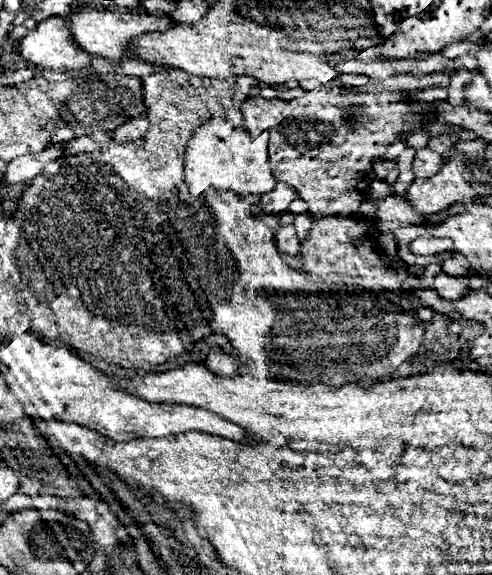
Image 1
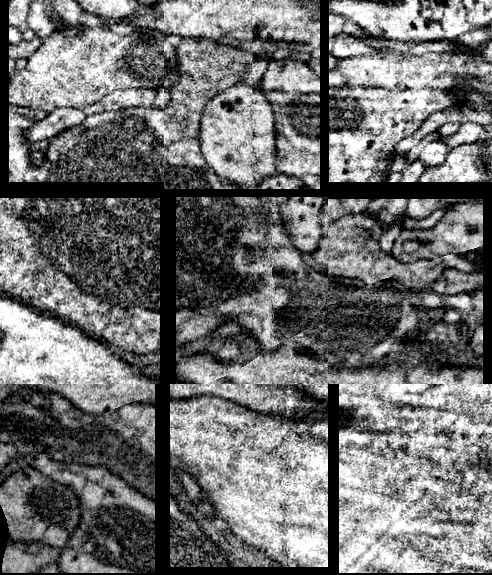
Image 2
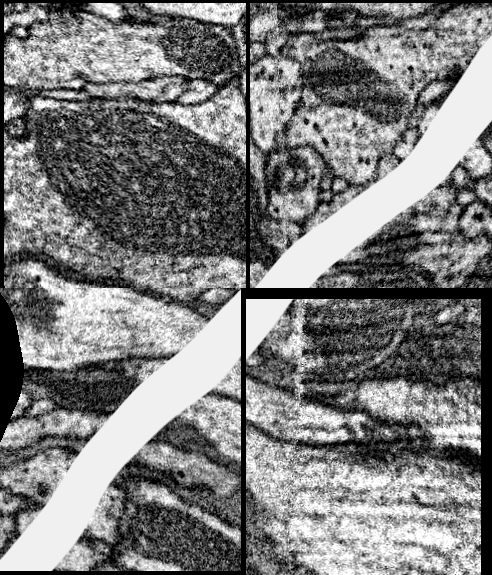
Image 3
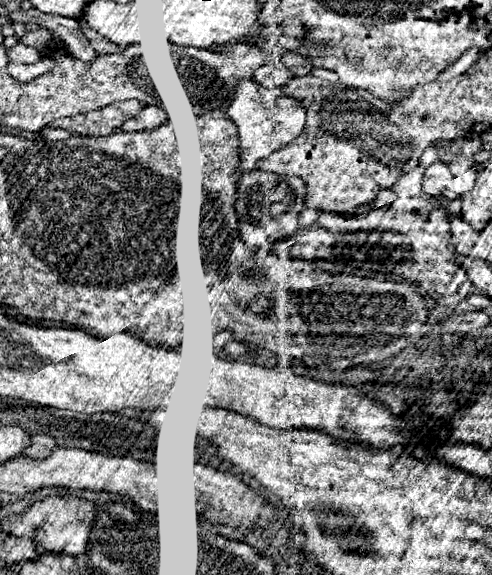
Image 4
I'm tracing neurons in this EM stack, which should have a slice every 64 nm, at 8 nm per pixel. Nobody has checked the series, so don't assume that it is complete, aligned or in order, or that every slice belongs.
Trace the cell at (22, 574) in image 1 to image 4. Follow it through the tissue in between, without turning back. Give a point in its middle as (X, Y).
(62, 524)

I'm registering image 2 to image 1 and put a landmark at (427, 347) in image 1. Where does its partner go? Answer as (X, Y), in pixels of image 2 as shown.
(426, 332)

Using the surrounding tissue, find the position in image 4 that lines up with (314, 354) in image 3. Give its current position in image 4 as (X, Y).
(298, 335)

